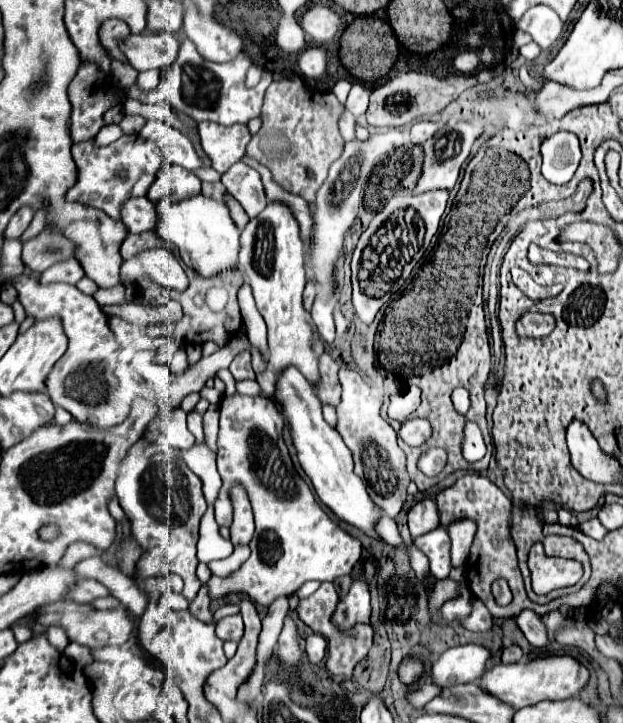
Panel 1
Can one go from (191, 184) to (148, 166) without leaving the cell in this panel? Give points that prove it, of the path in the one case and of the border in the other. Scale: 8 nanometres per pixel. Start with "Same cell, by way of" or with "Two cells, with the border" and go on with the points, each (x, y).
Two cells, with the border (146, 196), (148, 194), (150, 185), (152, 185), (152, 183), (156, 180), (156, 175), (158, 174), (158, 171), (162, 168), (163, 162)

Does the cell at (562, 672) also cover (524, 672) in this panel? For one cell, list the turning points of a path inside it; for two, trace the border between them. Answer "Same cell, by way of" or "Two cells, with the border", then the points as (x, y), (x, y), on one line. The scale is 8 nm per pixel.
Same cell, by way of (543, 667)

